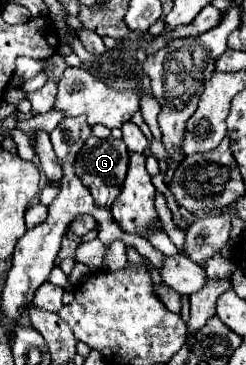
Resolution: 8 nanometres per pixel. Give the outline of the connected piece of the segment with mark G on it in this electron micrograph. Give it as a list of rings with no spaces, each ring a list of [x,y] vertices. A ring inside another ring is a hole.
[[[89,137],[83,145],[83,149],[79,151],[79,157],[75,159],[75,175],[91,191],[95,205],[109,209],[113,205],[115,197],[119,195],[121,187],[123,187],[123,181],[125,181],[125,175],[127,175],[127,163],[129,163],[127,145],[123,143],[123,139]]]

